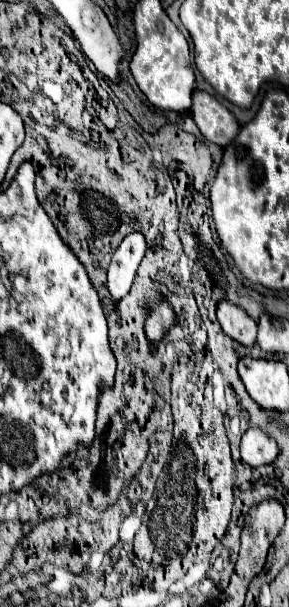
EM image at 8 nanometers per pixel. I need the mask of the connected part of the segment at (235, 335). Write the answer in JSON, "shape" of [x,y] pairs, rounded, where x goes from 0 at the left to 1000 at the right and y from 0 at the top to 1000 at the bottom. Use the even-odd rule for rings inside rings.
{"shape":[[[775,493],[754,499],[747,516],[754,516],[754,532],[789,555],[851,572],[872,572],[886,565],[886,529],[837,506]]]}

